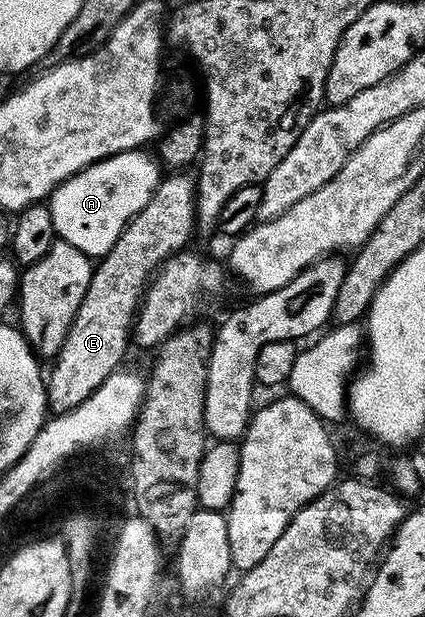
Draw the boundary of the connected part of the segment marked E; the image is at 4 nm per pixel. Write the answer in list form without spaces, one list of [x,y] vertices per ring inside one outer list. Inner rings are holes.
[[[173,171],[162,176],[148,203],[125,225],[125,230],[121,232],[111,251],[96,262],[87,295],[83,295],[83,303],[79,303],[79,311],[71,323],[67,339],[52,362],[53,370],[50,373],[48,370],[47,373],[45,395],[48,408],[54,414],[66,413],[79,407],[83,399],[90,397],[112,373],[122,368],[124,361],[121,360],[125,357],[125,348],[131,345],[137,310],[141,308],[141,298],[145,296],[153,274],[161,268],[165,260],[188,246],[185,244],[188,243],[189,236],[195,233],[196,223],[197,182],[194,174],[189,171]]]

